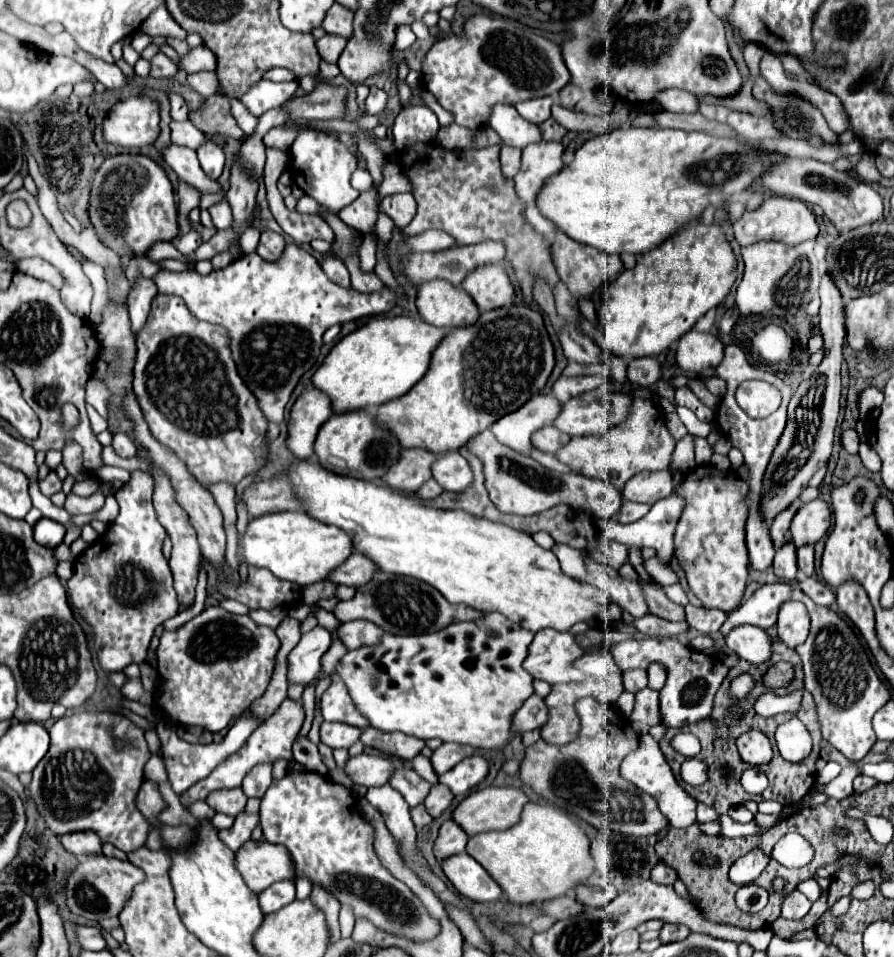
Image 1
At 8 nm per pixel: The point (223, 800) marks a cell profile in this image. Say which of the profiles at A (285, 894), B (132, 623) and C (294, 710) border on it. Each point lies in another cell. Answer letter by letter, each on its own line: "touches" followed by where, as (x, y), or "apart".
A: apart
B: apart
C: touches (222, 788)

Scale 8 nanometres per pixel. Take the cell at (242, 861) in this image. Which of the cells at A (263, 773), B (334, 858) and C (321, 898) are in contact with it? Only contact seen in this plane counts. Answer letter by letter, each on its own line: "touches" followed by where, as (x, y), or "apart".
A: apart
B: touches (287, 850)
C: apart

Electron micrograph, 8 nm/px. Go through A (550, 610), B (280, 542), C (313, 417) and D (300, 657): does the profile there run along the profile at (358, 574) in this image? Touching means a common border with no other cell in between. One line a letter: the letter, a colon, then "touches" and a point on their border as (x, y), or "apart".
A: touches (369, 558)
B: touches (341, 565)
C: apart
D: apart

